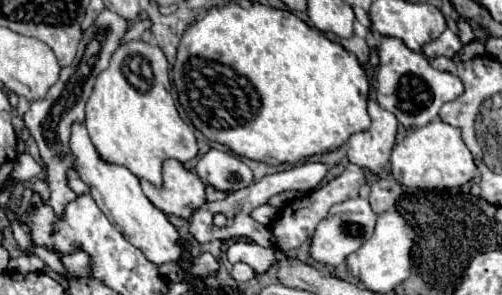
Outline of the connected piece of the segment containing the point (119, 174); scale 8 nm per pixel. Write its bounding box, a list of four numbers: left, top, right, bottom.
[69,122,183,266]

